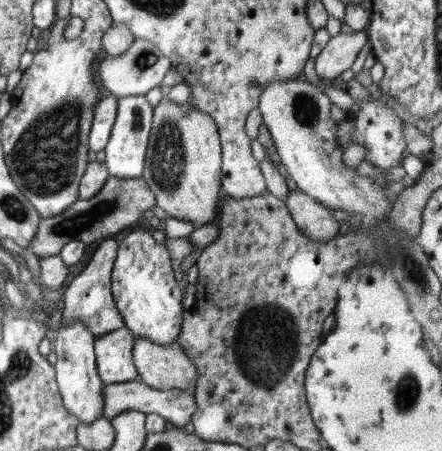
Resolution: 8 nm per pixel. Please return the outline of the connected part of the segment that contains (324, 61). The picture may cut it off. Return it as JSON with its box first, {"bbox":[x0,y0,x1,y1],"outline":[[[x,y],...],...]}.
{"bbox":[315,31,368,79],"outline":[[[355,31],[355,34],[338,33],[329,42],[315,60],[315,73],[319,78],[335,79],[345,70],[352,68],[357,54],[367,44],[368,35],[365,31]]]}

